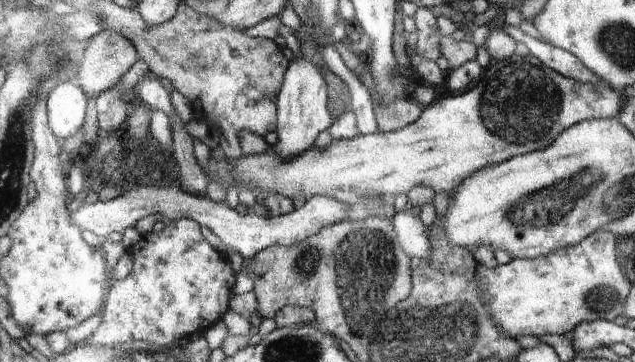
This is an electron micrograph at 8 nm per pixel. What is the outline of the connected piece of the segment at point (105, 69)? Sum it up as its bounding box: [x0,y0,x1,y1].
[79,29,143,96]

